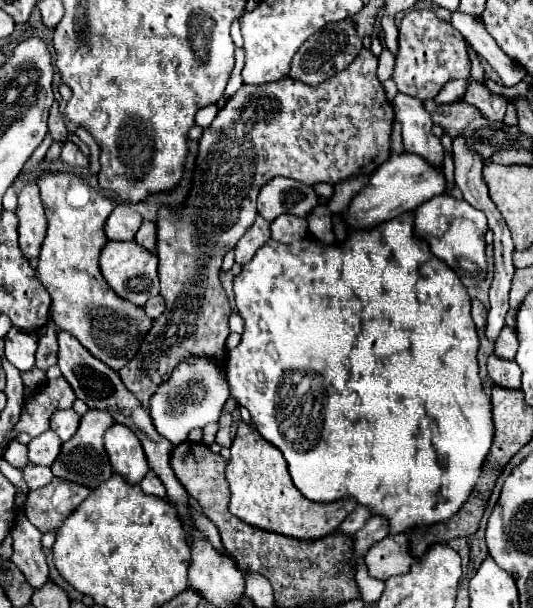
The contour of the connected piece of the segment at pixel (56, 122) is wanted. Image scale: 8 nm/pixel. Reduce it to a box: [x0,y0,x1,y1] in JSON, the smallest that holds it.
[48,101,68,141]

